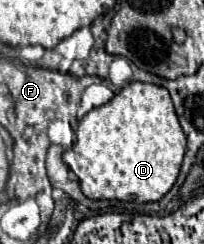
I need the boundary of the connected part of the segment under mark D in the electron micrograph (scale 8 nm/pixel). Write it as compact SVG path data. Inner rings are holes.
M127 83L107 105L91 109L79 121L75 135L73 147L65 153L65 163L77 175L87 199L151 203L167 195L177 181L185 153L185 133L165 87Z

